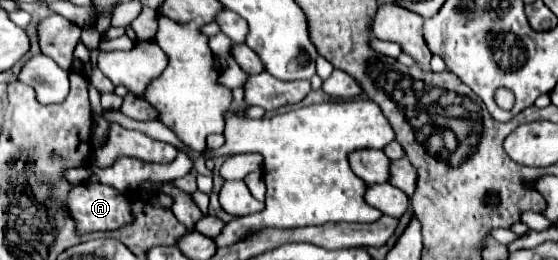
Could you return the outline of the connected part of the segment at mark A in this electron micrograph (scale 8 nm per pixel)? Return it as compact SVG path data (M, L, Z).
M80 183L74 185L68 193L66 207L70 211L70 217L76 223L76 233L94 233L94 231L116 231L128 223L132 223L132 205L126 195L118 193L114 187L100 185L100 183Z

